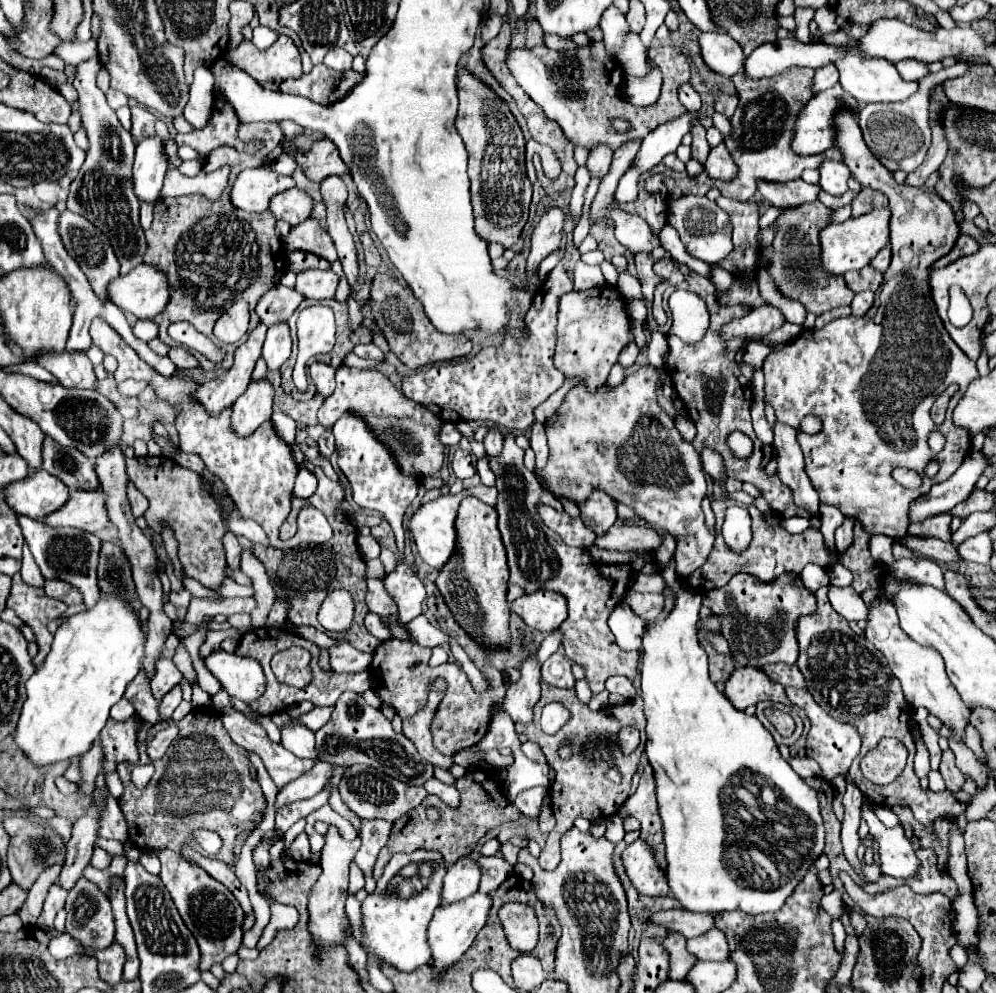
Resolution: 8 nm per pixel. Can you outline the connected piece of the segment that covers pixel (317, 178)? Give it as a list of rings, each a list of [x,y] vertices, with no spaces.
[[[328,138],[314,142],[308,152],[296,152],[294,158],[304,168],[304,174],[314,182],[322,182],[328,176],[342,176],[350,172],[350,168],[342,162],[338,154],[338,148]]]

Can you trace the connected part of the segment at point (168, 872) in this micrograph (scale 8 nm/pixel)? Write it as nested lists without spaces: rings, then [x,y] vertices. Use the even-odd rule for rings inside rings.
[[[158,850],[158,860],[162,864],[160,878],[170,892],[182,920],[186,922],[188,930],[198,940],[202,960],[200,970],[210,970],[214,962],[222,962],[228,954],[236,952],[242,942],[242,922],[244,922],[244,910],[238,904],[236,896],[218,880],[214,880],[206,870],[198,868],[196,864],[190,864],[186,858],[182,858],[174,850]]]

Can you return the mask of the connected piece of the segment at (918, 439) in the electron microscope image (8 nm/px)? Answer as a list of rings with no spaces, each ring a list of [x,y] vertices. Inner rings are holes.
[[[850,112],[838,114],[836,126],[840,128],[836,146],[840,146],[844,154],[844,164],[850,168],[852,176],[862,186],[884,192],[890,200],[892,262],[884,272],[884,280],[880,284],[880,292],[876,296],[874,306],[862,318],[846,316],[830,322],[822,330],[814,330],[814,328],[802,330],[802,334],[794,342],[784,344],[784,348],[778,350],[778,354],[774,352],[768,354],[762,368],[766,378],[766,400],[774,406],[778,422],[796,428],[798,442],[806,460],[806,474],[812,480],[812,486],[818,492],[820,502],[836,506],[848,518],[860,520],[870,534],[886,534],[892,538],[900,538],[908,530],[908,504],[918,496],[922,496],[924,492],[928,492],[932,484],[948,480],[964,462],[964,458],[972,452],[970,432],[954,424],[952,412],[960,402],[960,398],[964,396],[964,390],[980,374],[976,370],[976,362],[970,362],[970,358],[966,358],[966,354],[962,354],[962,350],[954,346],[950,334],[946,334],[946,328],[936,312],[932,300],[932,288],[930,288],[932,264],[952,250],[960,234],[960,228],[954,210],[934,190],[914,188],[914,186],[898,184],[894,180],[892,172],[888,172],[874,158],[874,154],[870,154],[868,146],[862,140],[862,132],[858,130],[858,120],[854,114]],[[954,382],[960,386],[960,390],[956,396],[950,398],[946,420],[940,426],[940,432],[946,438],[946,444],[940,450],[940,460],[938,460],[940,472],[934,478],[926,478],[924,466],[928,460],[934,458],[928,446],[928,434],[938,430],[930,416],[930,408],[936,402],[938,394],[942,394]],[[912,394],[928,394],[928,396],[924,396],[918,404],[914,404]],[[808,414],[818,416],[822,420],[822,430],[818,434],[806,434],[800,430],[800,422]],[[896,466],[906,466],[916,470],[922,476],[922,486],[918,490],[908,490],[900,486],[890,476],[890,472]]]

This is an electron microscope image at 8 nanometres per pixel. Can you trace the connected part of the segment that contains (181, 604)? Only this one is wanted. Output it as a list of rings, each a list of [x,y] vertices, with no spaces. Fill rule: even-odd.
[[[180,590],[180,592],[172,592],[172,594],[170,594],[170,602],[172,602],[176,608],[188,608],[190,598],[192,598],[192,594],[190,594],[188,590]]]

